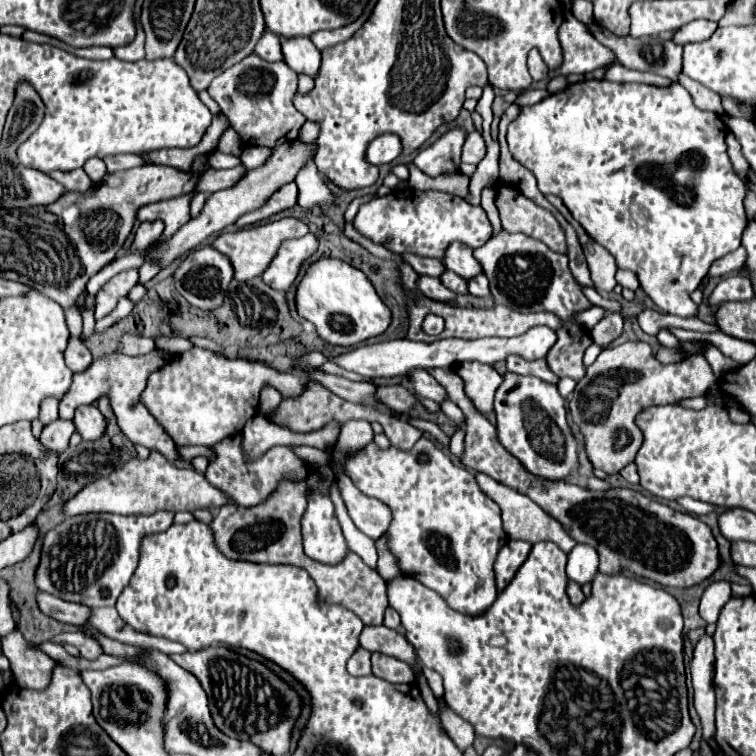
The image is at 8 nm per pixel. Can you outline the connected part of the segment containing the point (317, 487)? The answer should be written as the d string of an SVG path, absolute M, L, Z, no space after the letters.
M318 466L312 476L308 476L308 486L312 488L312 496L308 500L306 514L302 518L302 536L304 536L304 552L324 564L338 564L348 553L348 546L340 524L334 516L334 506L328 498L328 486L332 482L332 470L326 466Z

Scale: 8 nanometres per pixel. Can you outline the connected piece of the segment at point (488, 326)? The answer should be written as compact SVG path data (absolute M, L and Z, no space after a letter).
M420 298L420 300L412 300L412 304L408 304L410 308L410 334L406 334L406 338L410 340L424 340L424 342L432 342L434 336L426 334L422 330L422 322L428 314L436 314L442 316L446 320L446 328L442 334L438 334L438 338L482 338L482 336L518 336L524 334L526 330L530 330L532 326L538 324L546 324L552 330L560 328L560 318L552 316L552 312L536 312L536 314L520 314L516 310L510 310L506 306L496 306L496 308L458 308L458 306L450 306L444 302L434 302L430 298Z

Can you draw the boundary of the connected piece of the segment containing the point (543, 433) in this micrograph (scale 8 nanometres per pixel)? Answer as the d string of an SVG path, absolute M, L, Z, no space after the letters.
M506 372L502 384L496 390L494 412L498 418L496 430L502 446L514 454L528 472L548 478L564 480L572 470L576 470L576 442L566 420L564 398L558 394L556 384L538 380L536 376L520 376Z

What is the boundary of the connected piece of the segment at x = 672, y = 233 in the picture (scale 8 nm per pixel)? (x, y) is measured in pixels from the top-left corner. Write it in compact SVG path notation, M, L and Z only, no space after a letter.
M584 80L584 82L576 82L576 84L570 84L570 86L566 86L564 90L560 90L560 92L556 92L556 94L550 94L548 98L544 98L542 102L538 102L538 104L534 104L534 106L524 106L522 108L522 112L520 112L520 116L508 126L508 142L510 142L510 152L512 152L512 156L522 164L522 166L526 166L534 176L536 176L536 180L538 180L538 184L540 184L540 192L542 194L556 194L556 196L560 196L562 198L562 202L564 202L564 206L570 210L570 214L582 224L582 228L588 232L588 236L590 238L594 238L598 244L602 244L612 256L614 256L614 260L616 260L616 264L618 264L618 268L624 268L624 270L632 270L636 276L638 276L638 280L640 280L640 288L652 298L652 302L662 310L662 312L666 312L666 314L674 314L674 316L680 316L680 318L690 318L690 316L698 316L698 306L692 302L692 298L690 298L690 294L692 294L692 290L696 290L698 288L698 284L700 284L700 280L706 276L706 272L708 272L708 266L716 260L716 258L722 258L724 254L728 254L728 252L732 252L732 250L736 250L738 246L740 246L740 240L742 240L742 232L744 232L744 228L746 228L746 214L744 214L744 206L742 206L742 202L744 202L744 198L746 198L746 192L748 192L748 188L746 188L746 184L744 184L744 180L734 172L734 168L732 168L732 164L730 164L730 158L727 154L727 145L725 142L725 137L727 135L727 130L724 130L724 122L722 122L722 118L718 116L718 114L710 114L710 112L704 112L704 110L700 110L700 108L696 108L694 106L694 102L692 102L692 96L682 88L682 86L668 86L668 88L658 88L658 86L646 86L646 84L614 84L614 82L608 82L608 80Z

